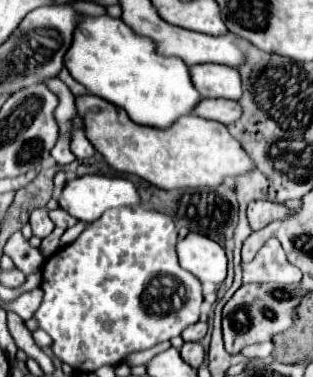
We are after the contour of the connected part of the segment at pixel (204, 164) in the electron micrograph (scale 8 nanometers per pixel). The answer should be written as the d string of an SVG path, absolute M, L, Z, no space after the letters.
M80 95L76 99L76 107L84 117L86 137L94 149L104 155L112 169L138 175L160 189L172 191L182 187L216 187L228 177L238 177L256 169L252 157L232 135L228 135L226 125L218 121L186 115L168 129L156 129L130 121L124 109L96 95Z

